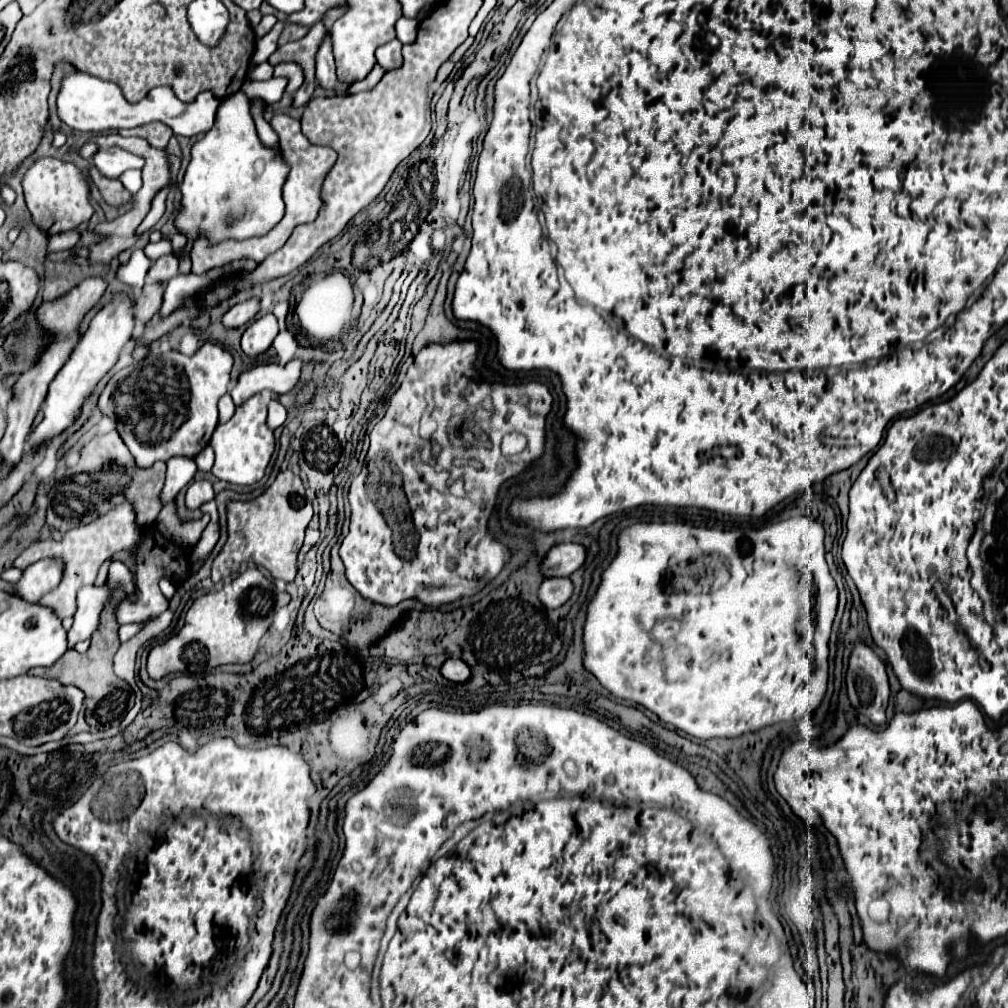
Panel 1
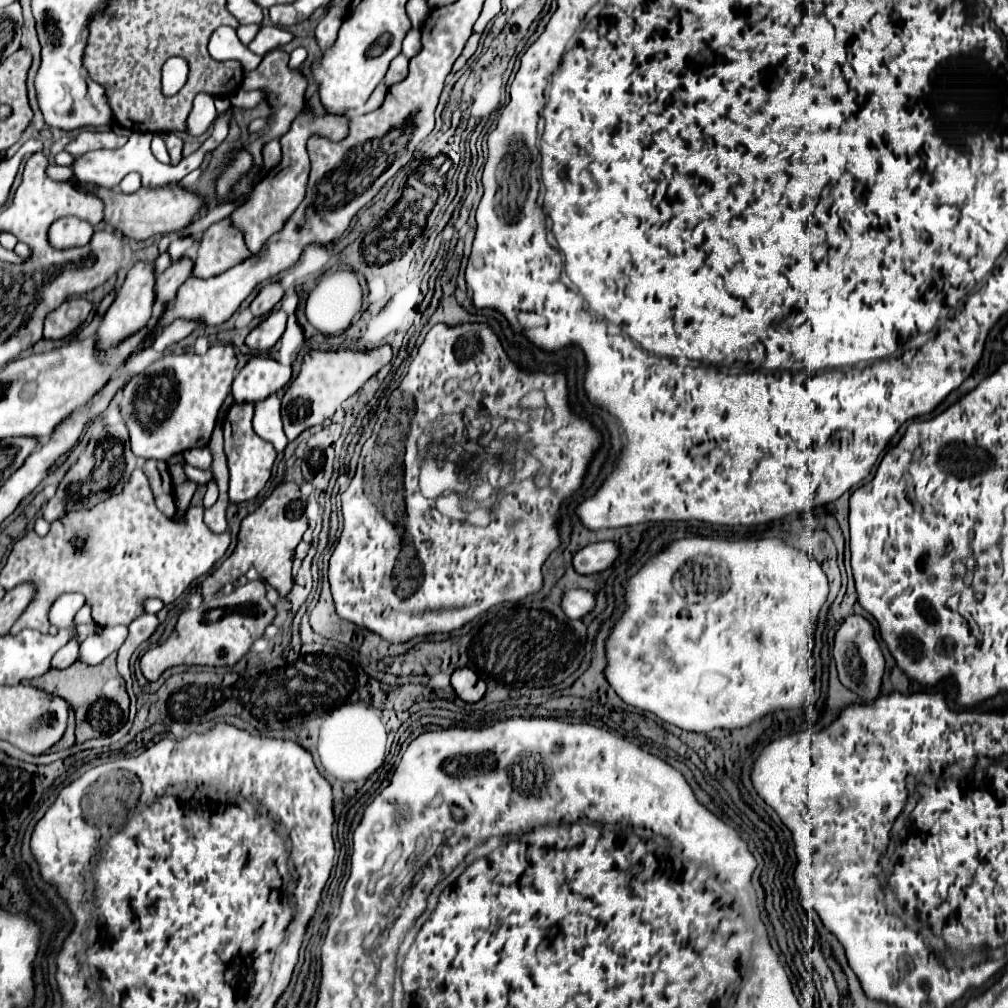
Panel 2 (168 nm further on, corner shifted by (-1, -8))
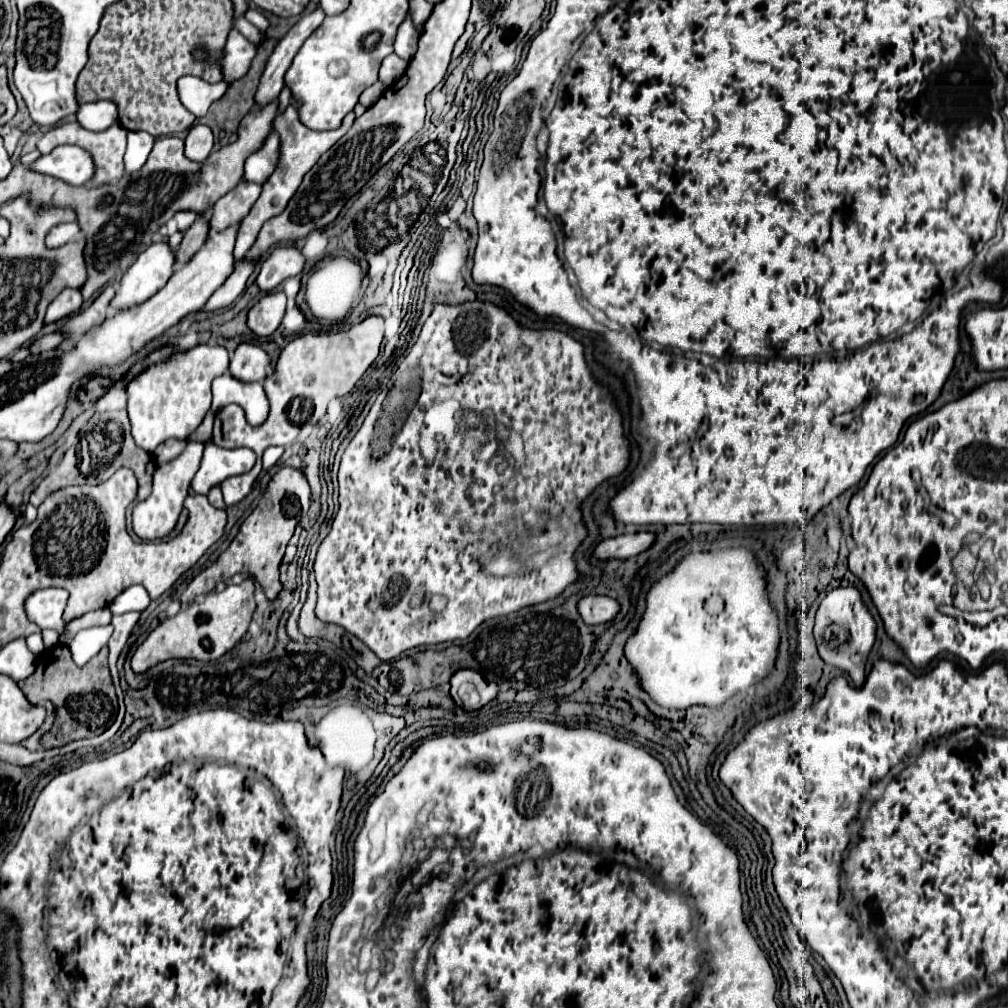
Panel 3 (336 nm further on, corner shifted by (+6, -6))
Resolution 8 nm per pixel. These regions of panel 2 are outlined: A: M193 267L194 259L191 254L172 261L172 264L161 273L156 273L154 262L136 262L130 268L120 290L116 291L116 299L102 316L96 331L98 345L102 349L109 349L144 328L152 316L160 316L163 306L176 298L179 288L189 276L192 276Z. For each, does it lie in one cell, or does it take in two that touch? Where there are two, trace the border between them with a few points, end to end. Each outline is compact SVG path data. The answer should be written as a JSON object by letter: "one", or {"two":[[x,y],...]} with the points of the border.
{"A":{"two":[[158,273],[155,278],[155,299],[151,308],[153,315]]}}

